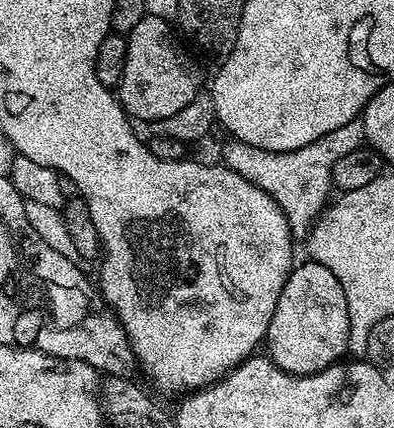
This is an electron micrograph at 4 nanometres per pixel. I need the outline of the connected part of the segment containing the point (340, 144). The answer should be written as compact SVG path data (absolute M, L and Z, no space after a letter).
M358 119L345 122L345 126L333 130L333 134L325 134L325 138L309 142L309 146L301 146L301 150L288 152L261 150L257 146L249 146L245 142L232 139L228 139L226 143L221 157L222 163L237 174L241 174L241 178L253 182L253 186L265 190L265 194L269 194L277 202L277 206L281 206L289 222L292 237L296 241L303 242L329 203L329 197L333 192L331 182L333 166L337 166L337 161L345 158L345 154L364 147L365 137L363 121Z

